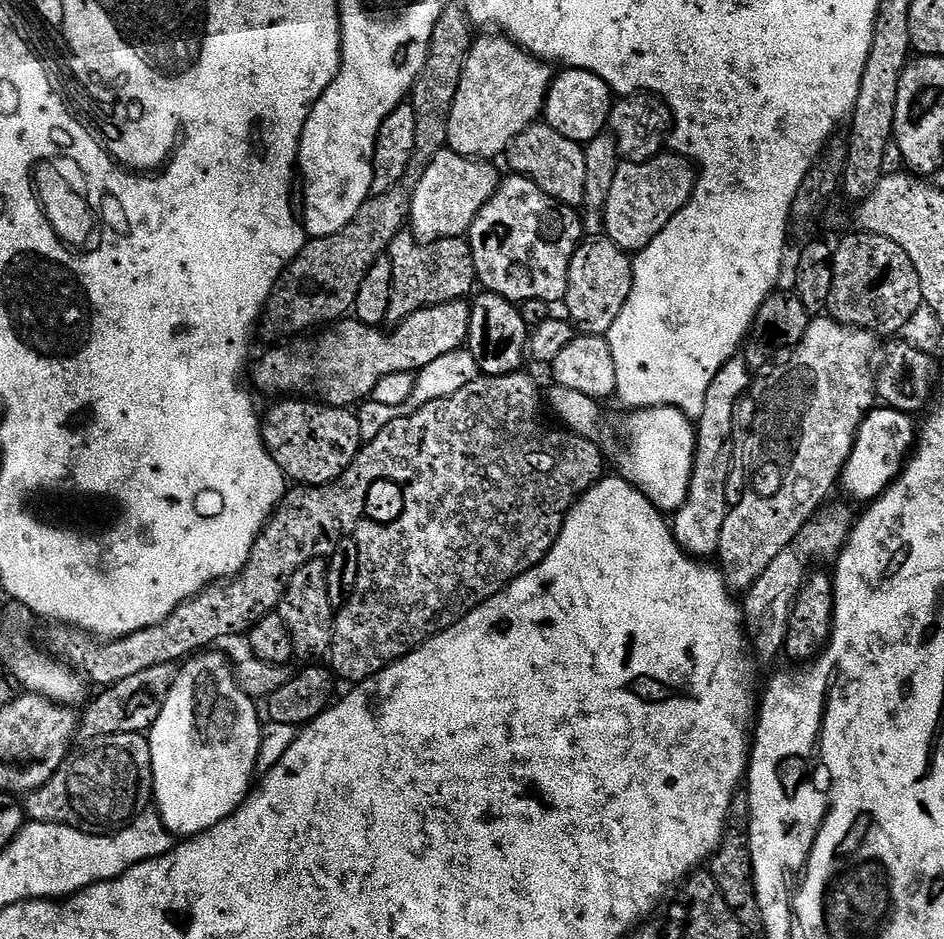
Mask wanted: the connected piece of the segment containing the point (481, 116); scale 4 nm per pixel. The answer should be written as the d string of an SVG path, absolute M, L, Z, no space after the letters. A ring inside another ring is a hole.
M477 35L464 59L462 74L458 82L458 90L454 94L454 102L448 119L447 147L459 156L469 158L496 158L505 151L512 139L533 123L544 111L544 94L548 90L554 75L553 69L537 56L531 56L524 48L509 40L507 35Z

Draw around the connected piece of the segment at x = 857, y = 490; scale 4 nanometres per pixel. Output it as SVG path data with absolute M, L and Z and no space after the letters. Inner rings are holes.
M876 406L865 413L864 420L856 430L856 440L852 443L848 461L845 462L838 481L839 487L844 487L846 495L853 496L856 500L864 500L863 502L871 502L899 476L914 444L912 420L913 417L909 413L887 406Z

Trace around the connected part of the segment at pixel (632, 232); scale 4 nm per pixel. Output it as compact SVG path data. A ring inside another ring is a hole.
M664 150L642 162L620 162L604 199L603 235L622 251L635 254L645 248L666 226L666 222L692 195L694 168L683 156Z

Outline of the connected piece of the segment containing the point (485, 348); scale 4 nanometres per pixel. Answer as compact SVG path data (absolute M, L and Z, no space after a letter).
M481 291L481 296L471 297L470 324L466 347L474 354L474 362L486 376L509 376L525 367L530 326L522 318L519 307L513 301L502 298L496 292Z

